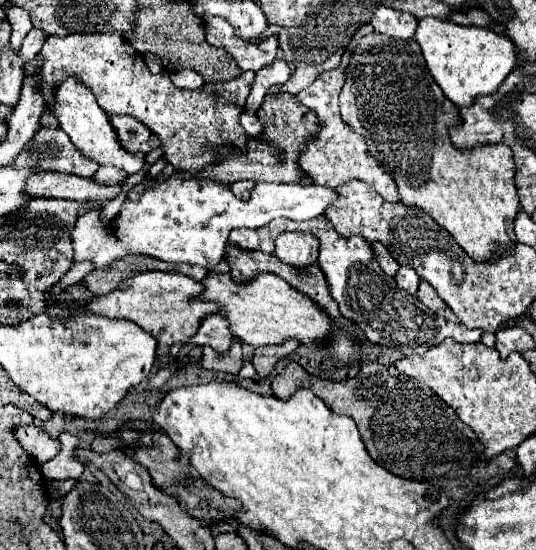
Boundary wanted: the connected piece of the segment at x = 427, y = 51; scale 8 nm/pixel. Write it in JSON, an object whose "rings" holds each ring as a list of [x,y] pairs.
{"rings":[[[423,17],[419,21],[415,41],[421,47],[431,77],[443,89],[445,97],[459,107],[469,107],[479,95],[495,93],[505,77],[517,67],[515,45],[505,35],[497,35],[491,29],[465,27],[449,19]]]}

